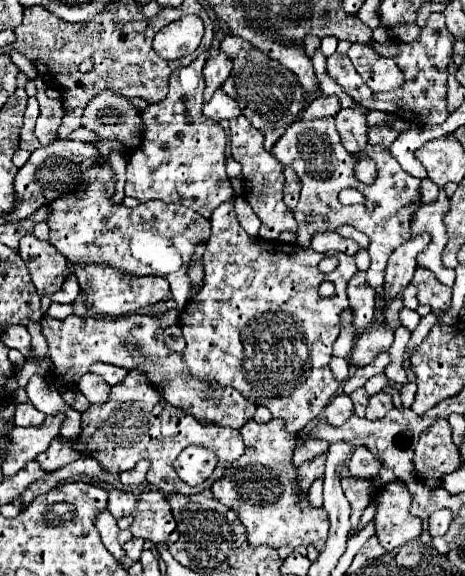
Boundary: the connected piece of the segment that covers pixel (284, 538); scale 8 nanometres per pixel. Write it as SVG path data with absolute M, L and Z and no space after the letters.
M271 419L263 425L249 421L241 427L241 435L245 441L245 453L211 485L215 499L237 513L239 521L247 529L249 543L255 547L269 545L273 549L281 549L287 545L295 549L299 545L313 543L315 549L321 551L329 531L329 517L325 515L325 509L313 509L295 489L295 467L291 459L297 435L289 435L281 419Z

